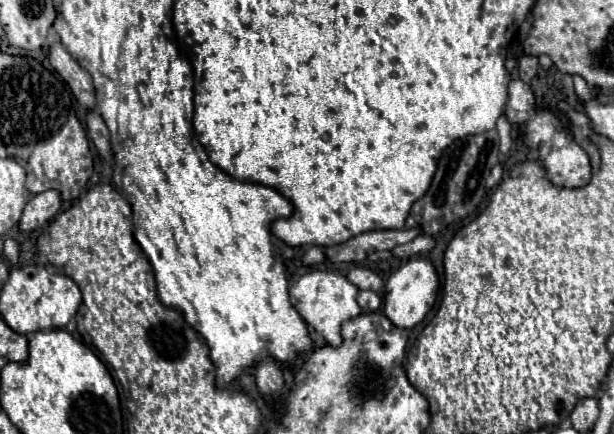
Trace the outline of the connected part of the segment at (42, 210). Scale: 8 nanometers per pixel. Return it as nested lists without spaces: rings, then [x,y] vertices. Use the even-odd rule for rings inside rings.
[[[47,190],[31,196],[19,220],[19,232],[33,232],[37,228],[43,228],[59,212],[59,208],[61,198],[57,190]]]

